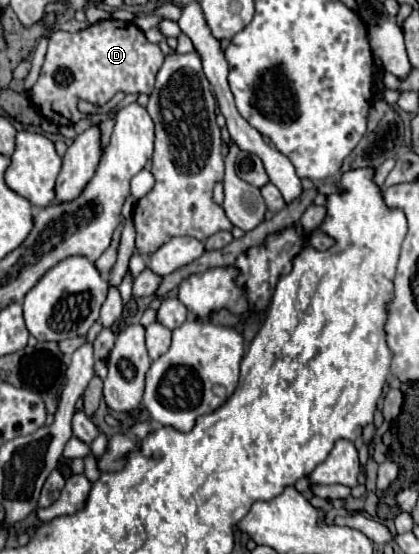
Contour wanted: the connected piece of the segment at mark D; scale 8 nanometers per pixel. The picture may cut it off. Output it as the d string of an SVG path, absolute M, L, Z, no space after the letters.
M106 19L76 33L58 31L48 39L46 61L36 85L32 87L30 101L42 107L42 113L58 125L76 123L90 117L78 111L76 105L80 99L102 107L118 91L150 95L162 61L164 53L160 47L150 43L144 33L128 21Z

